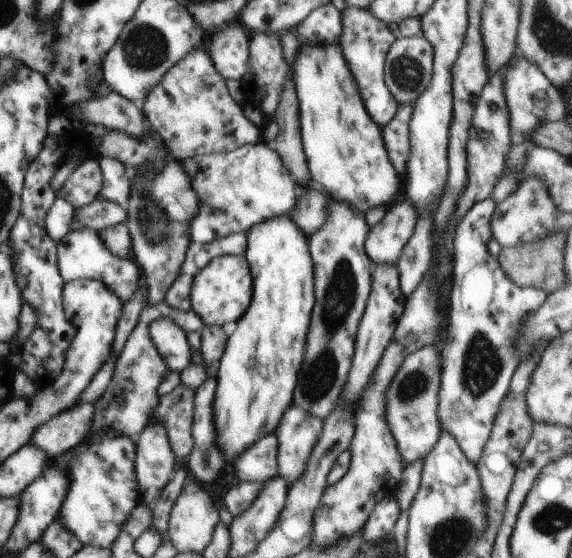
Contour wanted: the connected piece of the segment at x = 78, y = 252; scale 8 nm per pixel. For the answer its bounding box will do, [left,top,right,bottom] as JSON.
[57,228,142,304]

